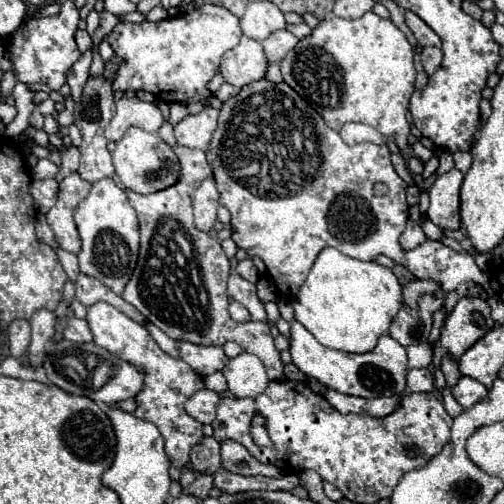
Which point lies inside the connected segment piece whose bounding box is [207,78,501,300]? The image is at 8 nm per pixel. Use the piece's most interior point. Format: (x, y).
(277, 183)

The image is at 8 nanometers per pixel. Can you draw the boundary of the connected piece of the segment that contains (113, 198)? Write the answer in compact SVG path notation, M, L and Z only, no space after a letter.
M113 178L95 182L89 196L77 204L73 218L83 242L77 254L81 272L101 280L115 294L121 294L135 270L139 254L139 220L129 204L125 188L121 188Z

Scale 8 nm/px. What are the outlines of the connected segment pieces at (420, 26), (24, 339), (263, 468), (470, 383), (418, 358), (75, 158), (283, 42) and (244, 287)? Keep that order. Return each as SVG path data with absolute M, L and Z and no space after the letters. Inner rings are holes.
M405 12L405 22L407 22L407 26L411 28L411 32L415 34L415 38L417 38L417 42L419 42L419 46L437 46L437 48L441 48L441 40L439 40L439 36L417 16L417 14L413 14L413 12Z
M13 320L9 326L9 346L11 356L21 358L27 352L27 346L31 342L31 328L27 320Z
M235 440L221 442L221 462L223 468L235 474L243 476L269 476L269 478L281 478L281 470L271 464L261 464L259 460L251 458L251 454Z
M461 378L451 388L451 394L463 408L471 408L477 400L483 400L487 396L487 388L473 378Z
M423 342L407 348L409 356L409 368L427 368L433 362L433 342Z
M69 148L67 152L61 154L61 166L59 166L59 172L55 176L57 182L61 182L67 174L75 172L79 168L79 150L77 148Z
M277 30L277 32L269 34L269 36L261 42L261 46L263 46L263 50L265 50L267 62L273 64L273 62L279 62L297 42L299 42L299 38L295 38L291 32L287 32L287 30Z
M231 272L231 276L229 276L227 294L229 294L235 302L243 304L243 306L251 312L251 320L265 320L265 318L267 318L267 316L265 316L265 308L263 308L263 304L261 304L259 298L257 298L255 284L247 282L245 278L241 278L241 276L235 274L235 272Z

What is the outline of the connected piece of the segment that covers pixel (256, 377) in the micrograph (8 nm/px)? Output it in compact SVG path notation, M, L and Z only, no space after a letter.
M243 352L235 358L231 358L227 362L227 366L223 368L223 374L227 378L229 392L235 398L255 398L269 384L263 364L259 362L257 356L249 354L249 352Z

